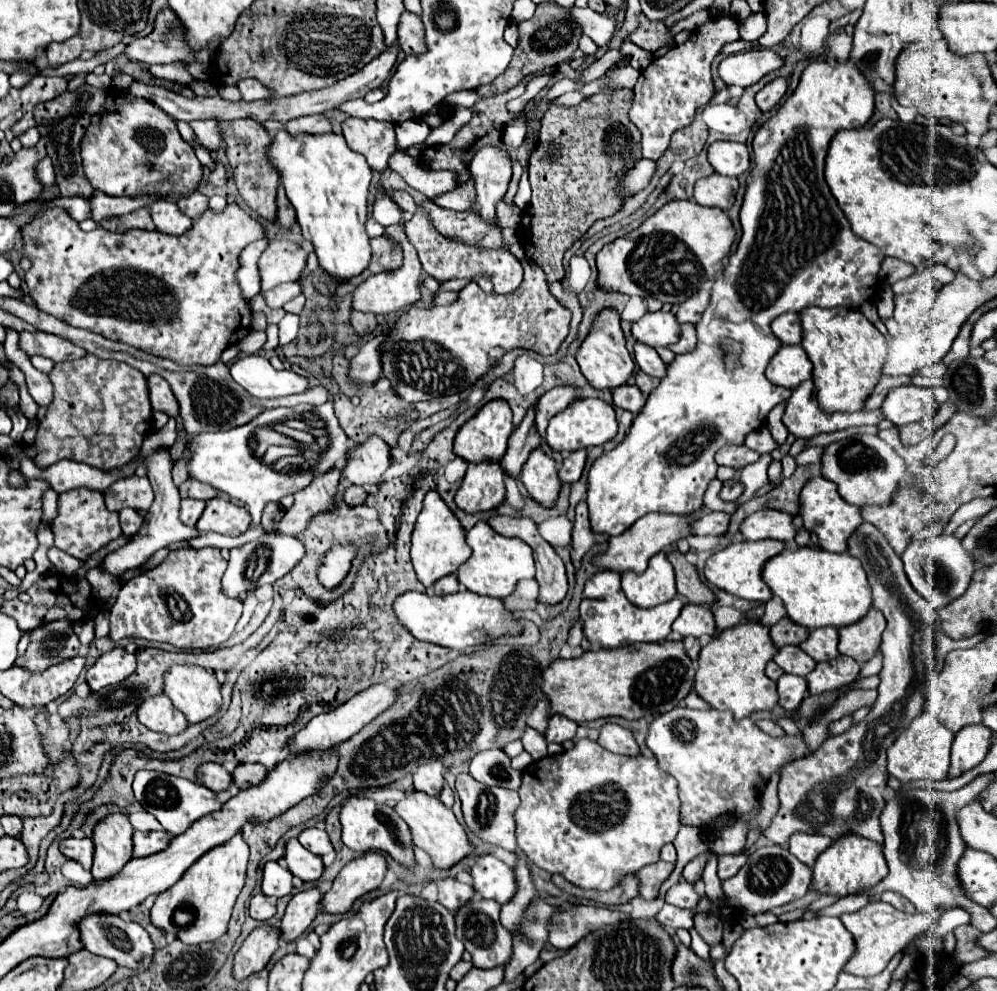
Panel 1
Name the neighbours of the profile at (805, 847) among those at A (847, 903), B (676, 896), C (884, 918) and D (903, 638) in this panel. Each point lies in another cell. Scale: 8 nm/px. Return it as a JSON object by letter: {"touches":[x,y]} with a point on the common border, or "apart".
{"A":"apart","B":"apart","C":"apart","D":{"touches":[809,833]}}

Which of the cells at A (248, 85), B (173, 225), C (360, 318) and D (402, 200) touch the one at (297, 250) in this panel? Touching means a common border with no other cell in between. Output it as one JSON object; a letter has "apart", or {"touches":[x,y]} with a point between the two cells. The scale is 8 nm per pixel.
{"A":"apart","B":"apart","C":"apart","D":"apart"}

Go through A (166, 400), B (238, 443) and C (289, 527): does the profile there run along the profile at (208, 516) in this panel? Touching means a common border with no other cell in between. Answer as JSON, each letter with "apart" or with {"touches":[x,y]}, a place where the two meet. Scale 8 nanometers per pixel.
{"A":"apart","B":{"touches":[240,504]},"C":"apart"}

